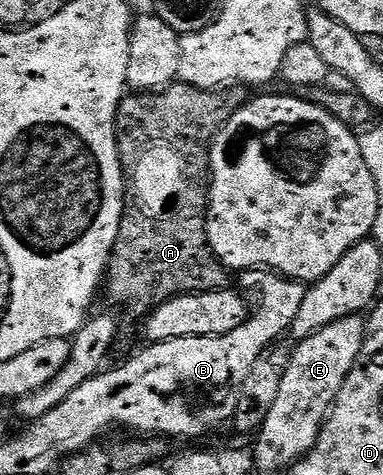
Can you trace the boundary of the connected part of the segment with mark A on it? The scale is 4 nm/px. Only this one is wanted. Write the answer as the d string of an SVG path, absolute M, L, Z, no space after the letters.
M175 83L167 85L161 91L151 91L148 93L131 92L122 98L118 105L118 123L116 132L118 135L118 158L122 161L122 172L126 178L128 190L128 200L122 212L122 222L118 238L114 244L114 250L110 253L110 262L106 265L104 274L104 293L110 296L110 301L114 305L123 305L130 313L135 313L139 319L145 318L154 310L157 305L162 305L174 297L180 297L183 293L208 293L211 289L227 288L228 270L225 265L221 265L218 256L212 251L208 243L206 234L206 211L208 208L208 182L210 179L210 147L214 136L222 130L222 124L232 116L237 109L244 104L243 90L238 87L229 91L211 91L209 89L198 89L195 85L184 85Z

